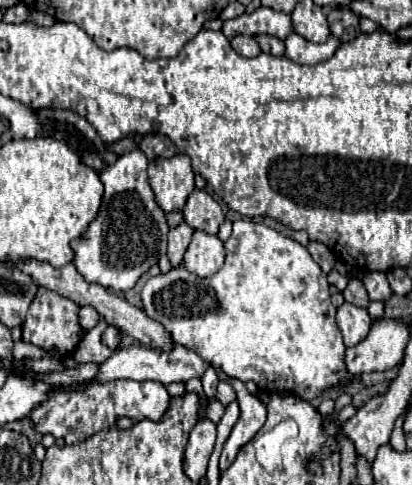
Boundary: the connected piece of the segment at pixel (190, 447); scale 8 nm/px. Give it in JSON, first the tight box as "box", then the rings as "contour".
{"box":[183,419,215,461],"contour":[[[203,419],[191,431],[183,461],[209,461],[215,447],[215,423]]]}

